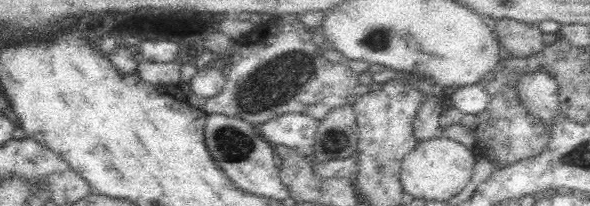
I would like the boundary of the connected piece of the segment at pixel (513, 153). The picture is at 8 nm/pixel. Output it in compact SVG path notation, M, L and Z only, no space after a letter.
M509 57L509 59L501 59L495 73L491 73L489 77L483 77L479 81L479 87L483 87L487 91L491 103L487 105L485 111L475 115L475 129L473 129L475 137L477 137L475 149L481 149L483 155L495 163L497 169L503 169L517 161L539 155L543 149L547 149L547 145L551 141L553 127L545 125L543 121L533 119L527 113L527 107L523 107L517 97L515 83L525 73L529 73L529 69L515 69L515 57Z

